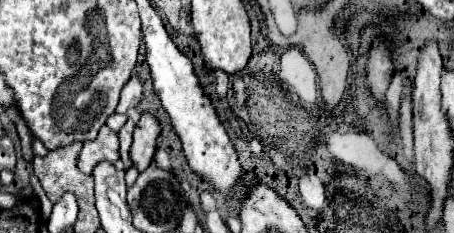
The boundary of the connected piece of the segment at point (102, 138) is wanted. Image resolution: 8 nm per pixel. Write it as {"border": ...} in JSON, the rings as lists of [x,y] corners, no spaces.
{"border":[[[102,126],[96,140],[84,142],[84,148],[78,156],[78,170],[82,170],[82,174],[92,174],[98,162],[116,164],[118,158],[118,136],[108,126]]]}

